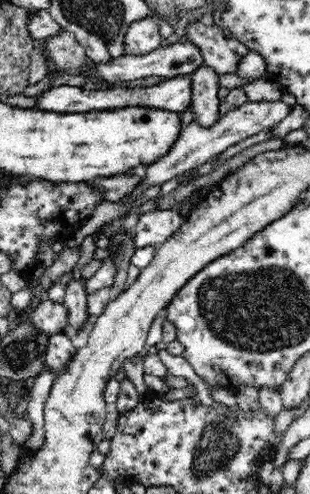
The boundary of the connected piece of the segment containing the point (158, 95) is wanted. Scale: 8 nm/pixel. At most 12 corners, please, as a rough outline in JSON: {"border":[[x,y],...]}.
{"border":[[189,76],[150,87],[51,87],[36,108],[63,113],[125,107],[181,113]]}

